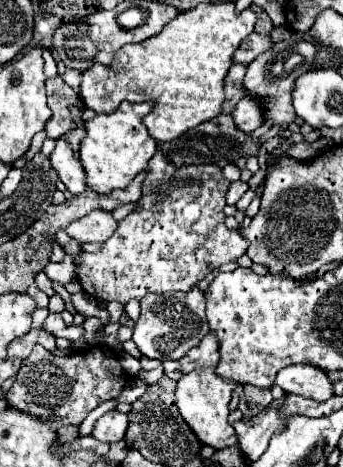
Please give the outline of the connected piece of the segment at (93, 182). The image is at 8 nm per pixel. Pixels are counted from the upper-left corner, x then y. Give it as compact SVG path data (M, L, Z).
M123 102L115 112L111 114L97 114L91 120L85 122L85 138L79 146L79 160L87 174L85 182L87 188L99 194L107 194L115 188L125 188L131 184L131 180L147 168L147 162L157 152L155 140L147 134L147 128L143 126L143 116L149 114L153 108L151 102L131 104Z

